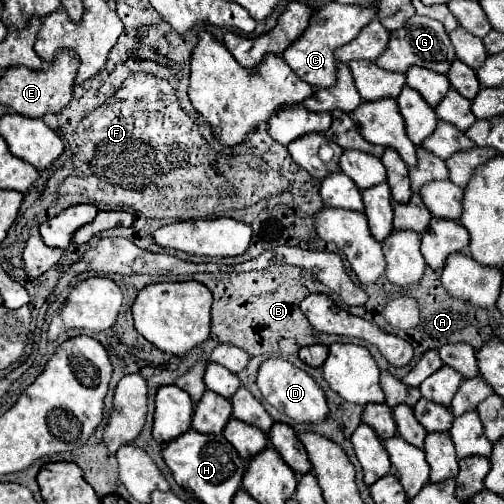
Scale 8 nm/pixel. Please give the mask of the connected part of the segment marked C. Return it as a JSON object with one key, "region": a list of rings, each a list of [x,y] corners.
{"region":[[[330,2],[320,12],[312,14],[310,26],[306,28],[306,32],[286,50],[286,54],[282,54],[282,58],[294,70],[294,74],[300,80],[304,80],[306,84],[310,84],[314,88],[334,86],[336,80],[338,80],[336,50],[342,48],[342,46],[346,46],[350,40],[354,40],[360,34],[360,30],[372,20],[374,14],[376,14],[374,8],[344,6],[344,4]]]}

